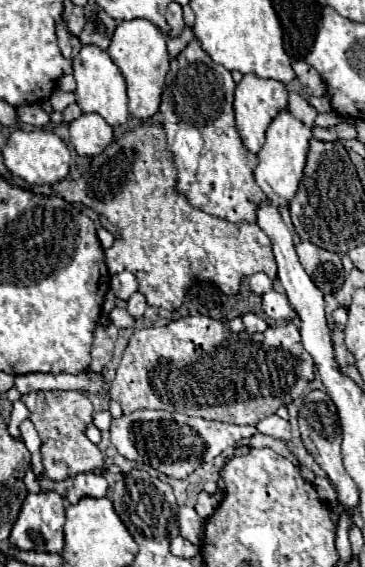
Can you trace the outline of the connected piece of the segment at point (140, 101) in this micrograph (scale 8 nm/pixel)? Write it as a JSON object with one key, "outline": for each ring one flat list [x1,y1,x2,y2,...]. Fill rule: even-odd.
{"outline":[[142,19,120,21,110,41,108,55,112,57,112,61,118,65,118,69,122,71,126,79,130,115,140,121,150,119,160,107,164,79,166,79,168,65,170,65,168,51,166,51,166,35,162,35,162,31,150,21,142,21]]}

